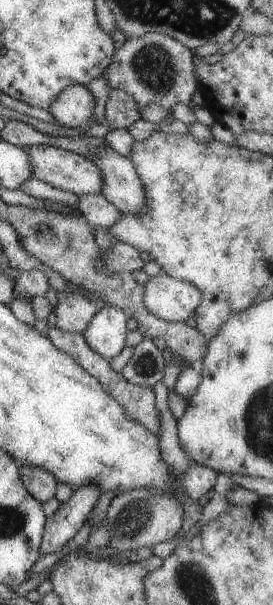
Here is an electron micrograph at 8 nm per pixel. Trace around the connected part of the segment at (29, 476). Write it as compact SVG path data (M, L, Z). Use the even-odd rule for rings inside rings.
M24 463L19 467L19 473L27 491L42 504L55 496L58 481L55 476L42 467Z

